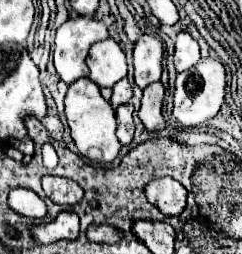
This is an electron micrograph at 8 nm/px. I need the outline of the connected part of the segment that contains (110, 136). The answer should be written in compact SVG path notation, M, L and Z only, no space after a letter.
M80 78L74 84L70 84L68 94L64 98L64 106L66 106L66 120L70 126L70 136L76 148L80 150L80 154L90 158L92 162L110 164L118 156L122 144L116 138L114 108L110 106L110 102L102 98L100 88L90 78Z

